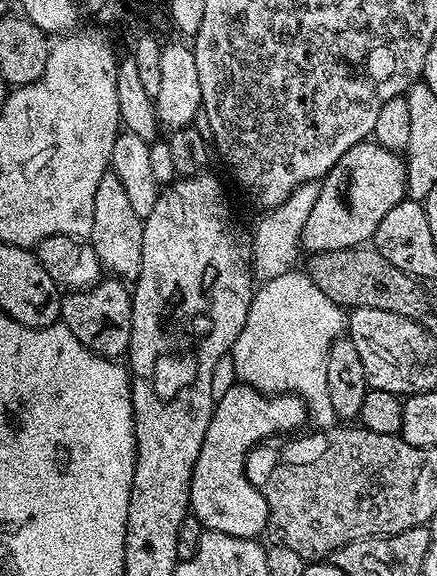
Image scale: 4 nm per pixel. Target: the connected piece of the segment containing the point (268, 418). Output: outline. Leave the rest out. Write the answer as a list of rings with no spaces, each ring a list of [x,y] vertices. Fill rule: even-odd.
[[[236,383],[229,387],[221,398],[216,400],[215,410],[211,412],[209,431],[205,431],[205,439],[201,443],[201,455],[197,455],[197,463],[193,467],[191,476],[191,503],[189,506],[193,517],[196,517],[204,526],[204,530],[212,533],[224,533],[234,537],[258,538],[267,528],[267,504],[261,495],[253,487],[253,483],[247,477],[247,455],[256,445],[274,438],[275,433],[282,425],[288,425],[295,429],[304,420],[308,420],[307,404],[302,397],[296,397],[293,393],[281,393],[268,395],[254,389],[251,385]]]

